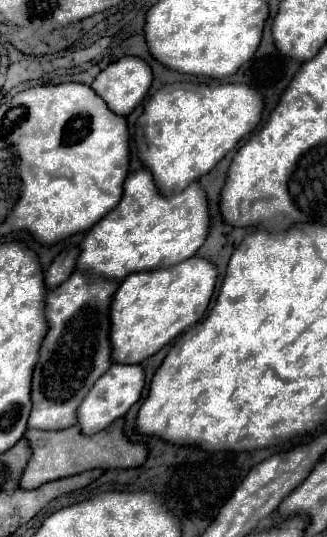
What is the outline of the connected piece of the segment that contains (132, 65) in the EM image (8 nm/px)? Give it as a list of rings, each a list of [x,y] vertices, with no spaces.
[[[124,56],[102,70],[92,88],[106,100],[112,112],[128,116],[148,94],[152,86],[152,68],[140,56]]]

